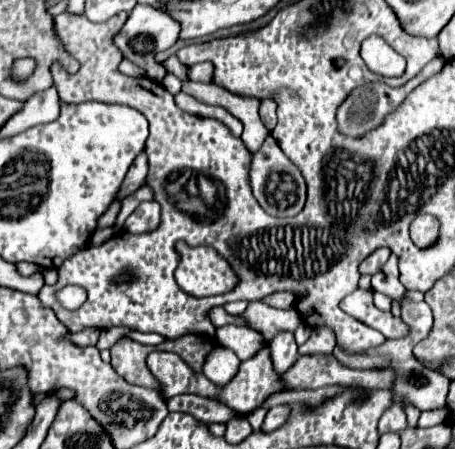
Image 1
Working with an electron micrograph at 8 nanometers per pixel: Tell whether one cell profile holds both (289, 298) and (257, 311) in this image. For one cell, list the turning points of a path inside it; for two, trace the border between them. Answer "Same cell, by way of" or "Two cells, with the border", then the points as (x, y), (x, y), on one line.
Two cells, with the border (262, 301), (268, 304), (268, 306), (273, 306), (274, 308), (278, 308), (279, 310), (290, 310), (290, 308), (295, 307)

